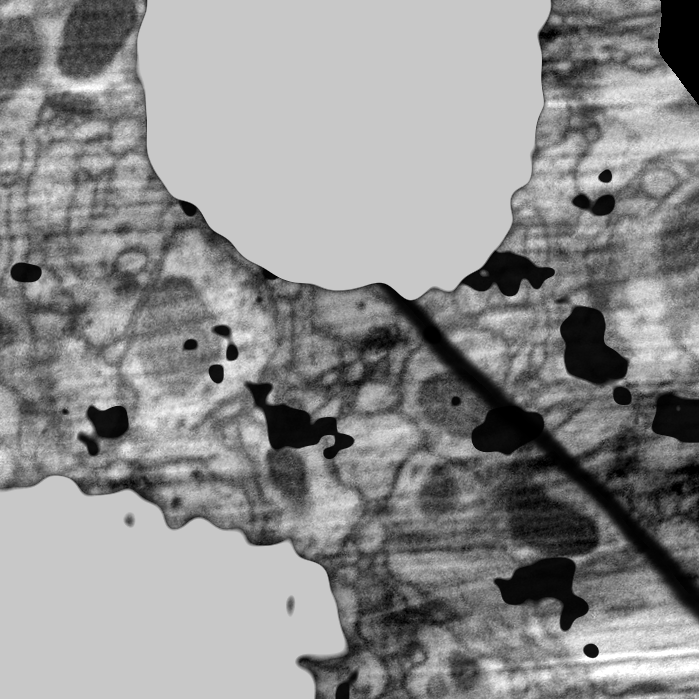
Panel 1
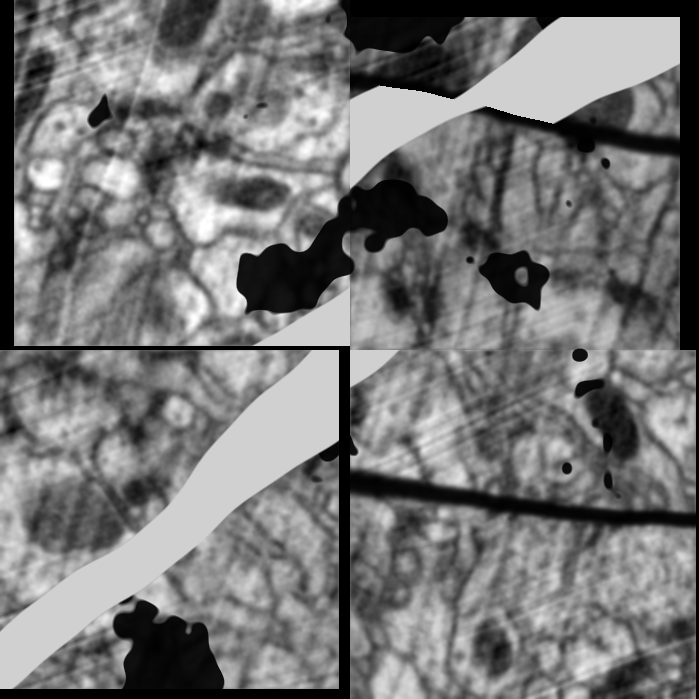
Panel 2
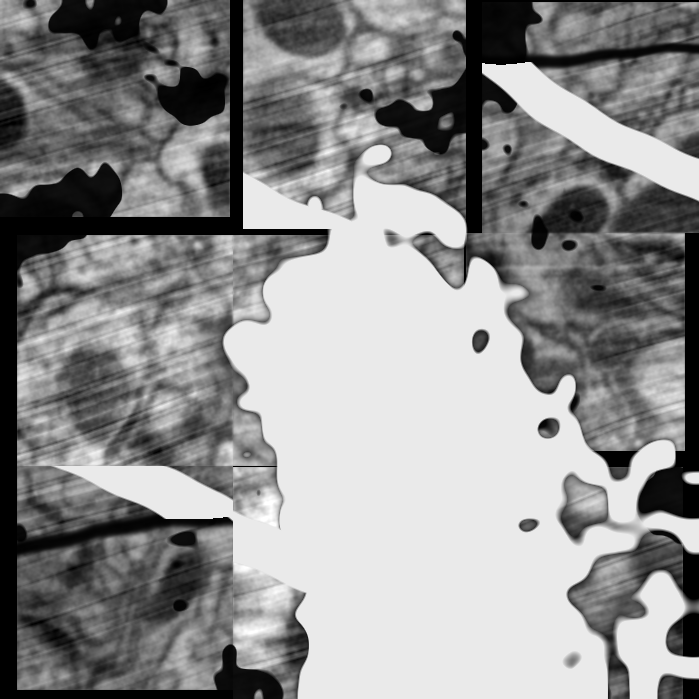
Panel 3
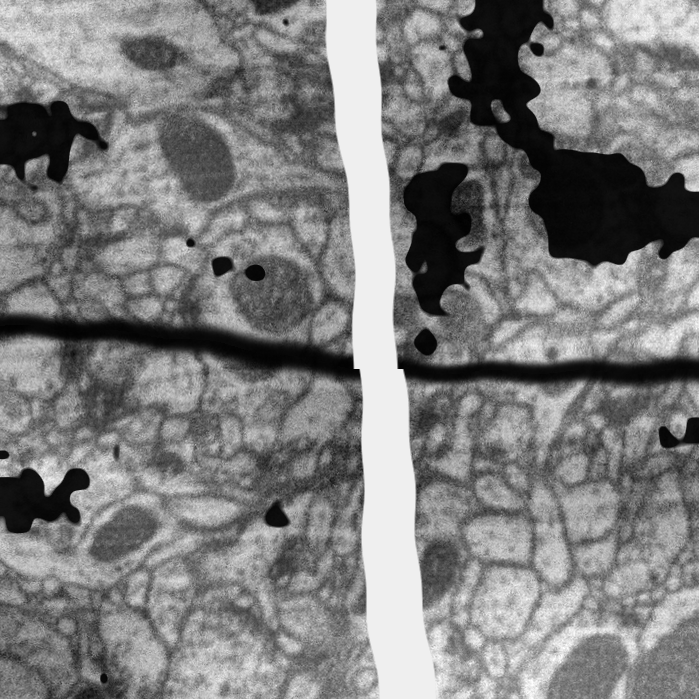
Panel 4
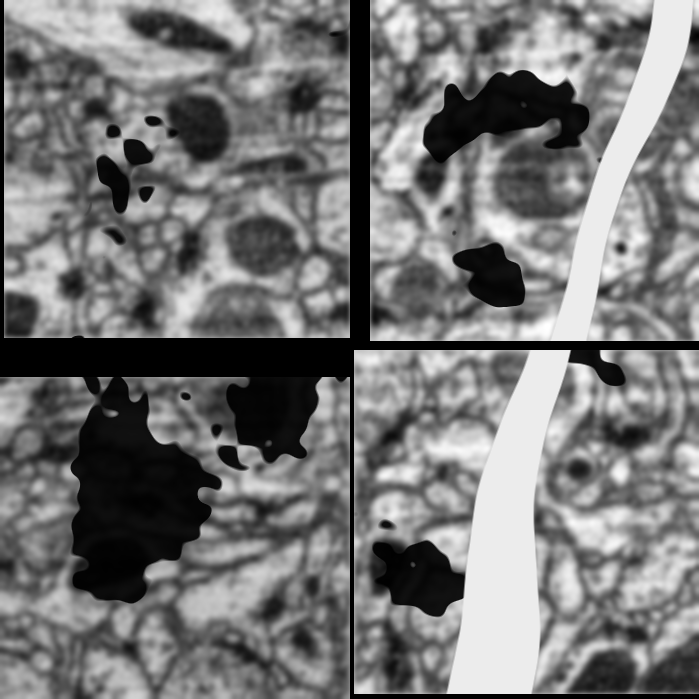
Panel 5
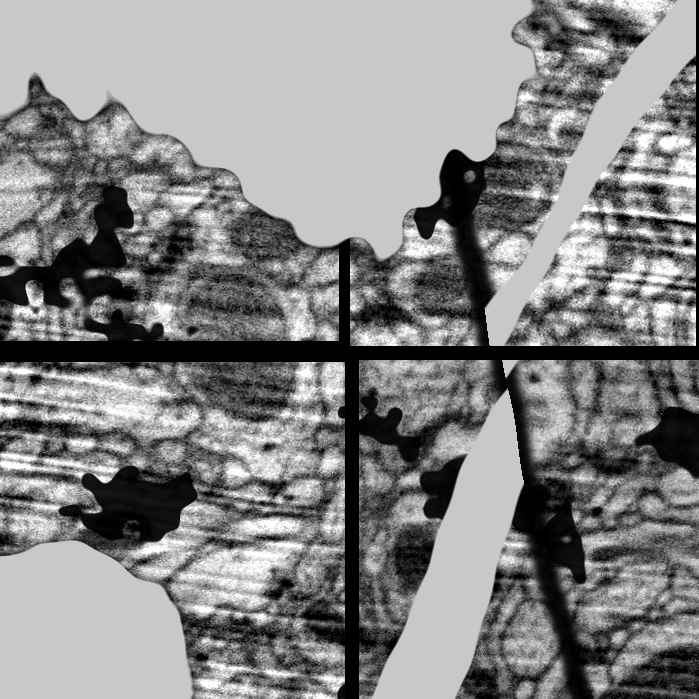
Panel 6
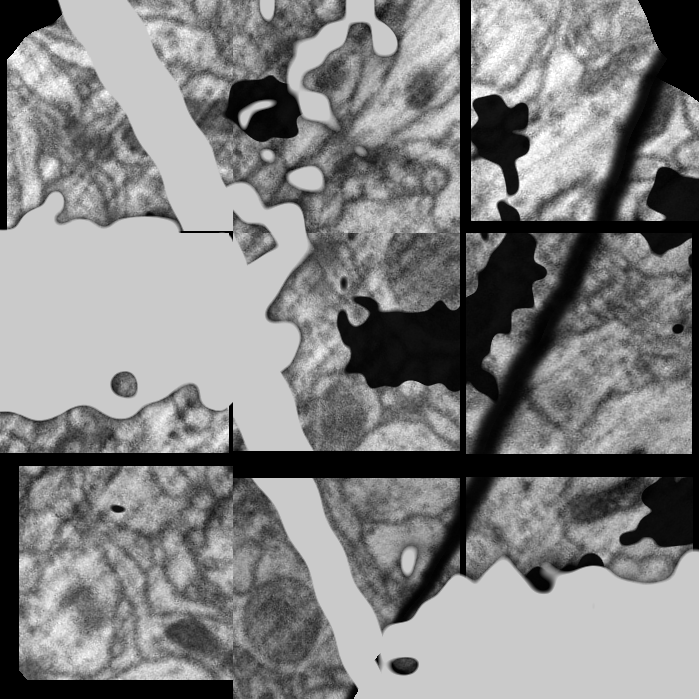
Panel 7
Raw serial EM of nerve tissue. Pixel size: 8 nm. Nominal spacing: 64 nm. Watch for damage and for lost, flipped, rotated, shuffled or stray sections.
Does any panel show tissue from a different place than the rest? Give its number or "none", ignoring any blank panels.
none

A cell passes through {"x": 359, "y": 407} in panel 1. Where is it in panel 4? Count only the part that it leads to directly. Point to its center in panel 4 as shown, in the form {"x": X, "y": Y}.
{"x": 326, "y": 324}

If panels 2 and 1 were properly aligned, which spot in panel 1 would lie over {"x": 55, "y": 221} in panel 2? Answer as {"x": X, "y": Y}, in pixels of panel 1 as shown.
{"x": 408, "y": 640}

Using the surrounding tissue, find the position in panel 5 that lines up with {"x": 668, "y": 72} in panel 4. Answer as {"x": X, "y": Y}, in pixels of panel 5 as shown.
{"x": 695, "y": 56}

